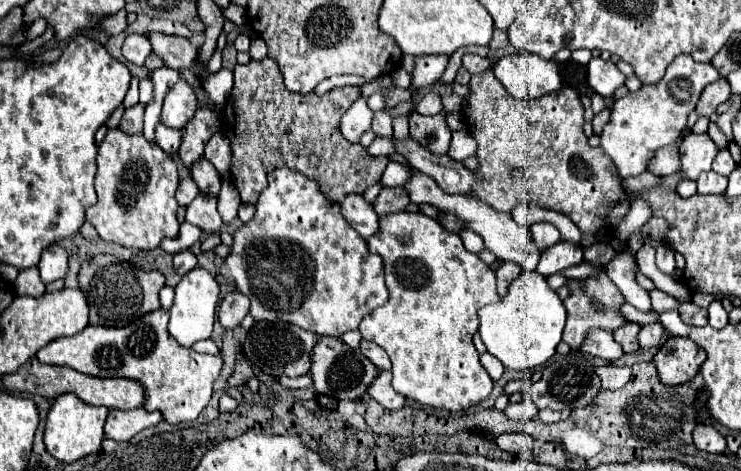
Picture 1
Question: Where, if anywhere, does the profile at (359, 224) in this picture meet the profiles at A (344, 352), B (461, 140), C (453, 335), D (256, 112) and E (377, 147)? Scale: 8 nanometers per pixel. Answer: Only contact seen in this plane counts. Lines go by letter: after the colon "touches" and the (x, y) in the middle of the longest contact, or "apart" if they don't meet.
A: apart
B: apart
C: touches (376, 230)
D: touches (350, 194)
E: apart

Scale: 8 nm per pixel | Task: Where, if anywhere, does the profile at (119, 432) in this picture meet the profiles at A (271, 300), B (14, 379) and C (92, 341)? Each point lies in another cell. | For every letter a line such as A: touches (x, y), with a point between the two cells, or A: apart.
A: apart
B: touches (125, 409)
C: touches (153, 411)

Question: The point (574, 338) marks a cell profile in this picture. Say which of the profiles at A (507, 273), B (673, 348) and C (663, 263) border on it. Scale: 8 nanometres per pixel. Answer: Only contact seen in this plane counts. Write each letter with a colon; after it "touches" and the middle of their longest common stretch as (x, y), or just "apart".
A: apart
B: apart
C: apart

